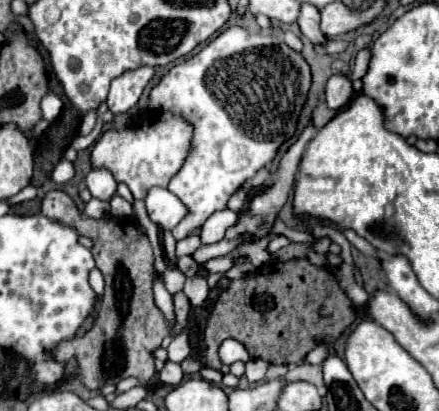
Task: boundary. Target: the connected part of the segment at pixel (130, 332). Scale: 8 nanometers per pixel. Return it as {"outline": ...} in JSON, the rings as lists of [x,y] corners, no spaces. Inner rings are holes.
{"outline":[[[51,191],[41,203],[45,217],[73,227],[79,235],[93,241],[91,253],[97,269],[105,277],[105,291],[97,309],[97,321],[91,331],[81,339],[75,339],[75,357],[83,369],[83,381],[87,389],[99,389],[105,383],[119,383],[125,377],[137,377],[143,383],[155,375],[153,351],[161,345],[169,333],[169,323],[153,303],[153,249],[147,235],[129,217],[105,215],[101,219],[85,217],[77,211],[71,197],[63,191]]]}

